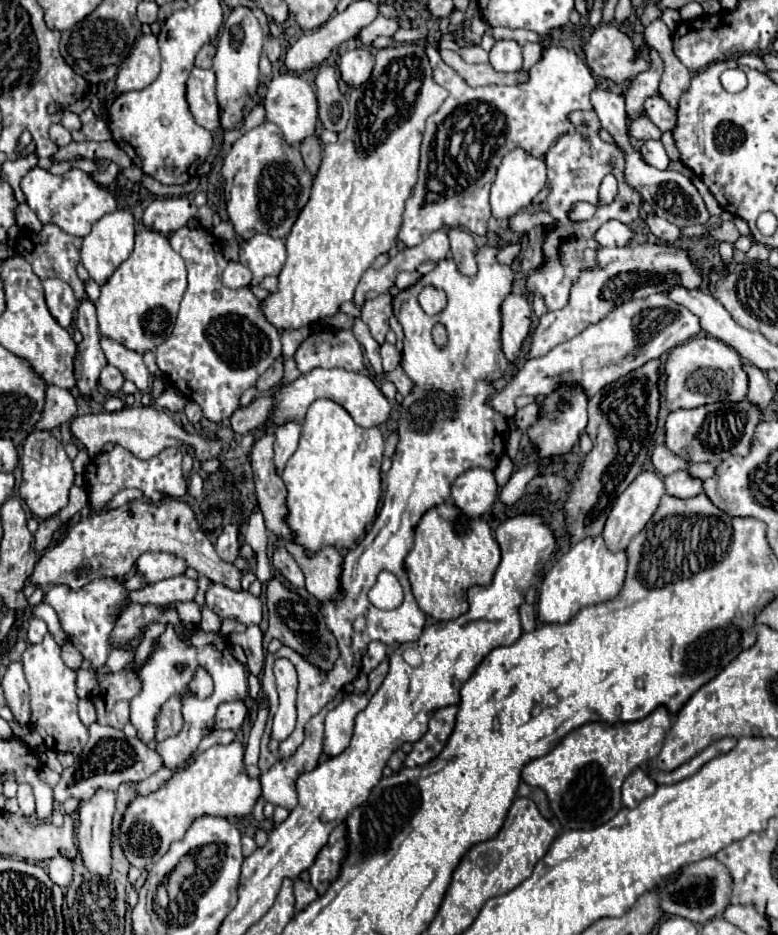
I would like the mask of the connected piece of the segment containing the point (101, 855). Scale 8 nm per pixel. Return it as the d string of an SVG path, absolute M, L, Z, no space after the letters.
M96 791L96 795L88 801L82 801L78 807L78 827L76 827L76 839L78 839L78 855L82 857L84 867L92 875L108 877L112 873L112 817L114 817L114 803L116 793L114 791Z

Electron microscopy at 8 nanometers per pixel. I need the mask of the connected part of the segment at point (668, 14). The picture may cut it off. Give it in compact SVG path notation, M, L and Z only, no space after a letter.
M662 9L662 17L660 17L664 23L666 23L666 27L670 29L670 31L676 31L676 27L680 25L680 13L676 11L676 9Z

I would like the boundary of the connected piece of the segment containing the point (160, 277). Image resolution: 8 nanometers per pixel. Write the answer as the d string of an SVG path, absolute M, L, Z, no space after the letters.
M156 231L138 233L130 257L122 261L112 277L100 287L100 297L96 301L100 335L122 343L136 353L154 351L172 333L184 291L186 265L170 247L168 237Z

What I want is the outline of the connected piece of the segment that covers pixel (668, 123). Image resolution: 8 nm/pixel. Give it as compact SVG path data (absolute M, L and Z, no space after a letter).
M654 95L654 97L648 97L644 101L644 113L658 125L660 131L672 131L674 127L674 119L676 119L676 111L660 97L660 95Z

